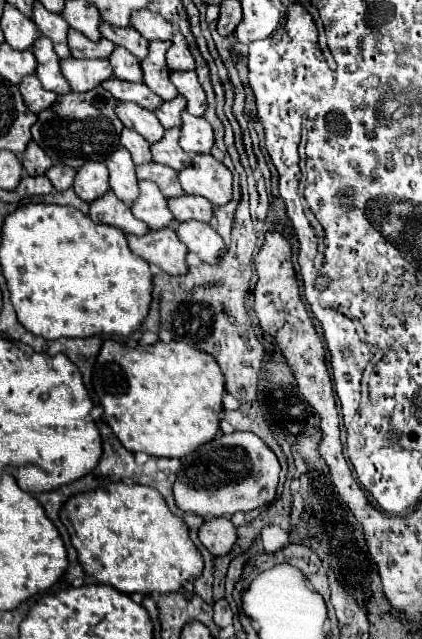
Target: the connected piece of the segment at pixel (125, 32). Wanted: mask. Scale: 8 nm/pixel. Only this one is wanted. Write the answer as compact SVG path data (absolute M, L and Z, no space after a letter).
M101 23L99 25L101 37L113 41L115 45L125 47L129 53L133 53L135 57L145 57L145 53L149 51L149 41L145 41L145 37L141 37L133 27L115 27L109 23Z

